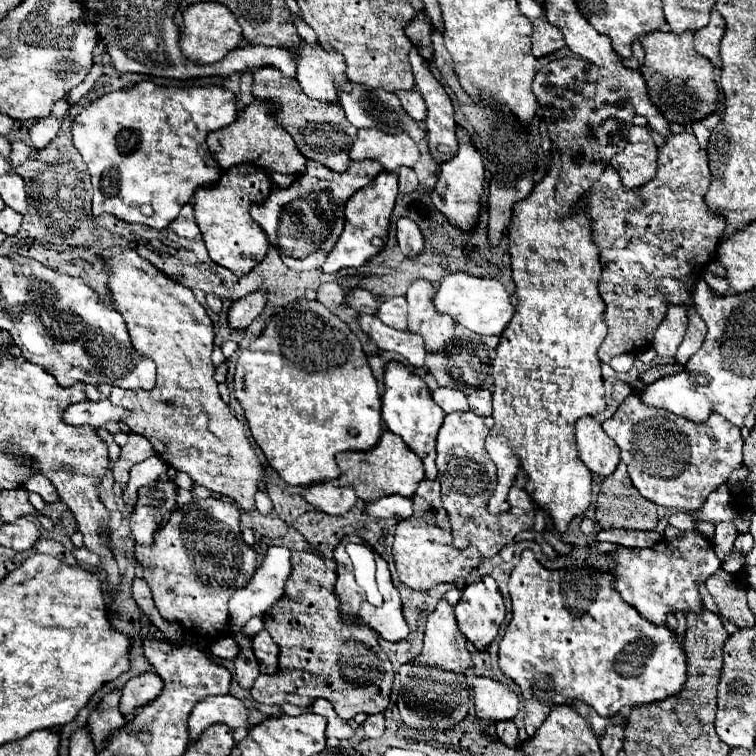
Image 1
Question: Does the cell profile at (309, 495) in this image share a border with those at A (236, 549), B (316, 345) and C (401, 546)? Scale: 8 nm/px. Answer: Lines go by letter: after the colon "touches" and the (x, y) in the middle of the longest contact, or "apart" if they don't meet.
A: apart
B: touches (319, 482)
C: apart

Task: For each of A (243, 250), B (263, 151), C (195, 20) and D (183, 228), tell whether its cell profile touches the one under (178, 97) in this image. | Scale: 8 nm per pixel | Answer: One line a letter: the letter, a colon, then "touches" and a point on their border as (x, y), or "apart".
A: touches (206, 186)
B: touches (214, 131)
C: apart
D: touches (178, 213)

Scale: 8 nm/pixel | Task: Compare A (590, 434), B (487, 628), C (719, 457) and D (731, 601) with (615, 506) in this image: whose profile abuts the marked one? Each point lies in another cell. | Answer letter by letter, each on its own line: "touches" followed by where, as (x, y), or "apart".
A: touches (613, 470)
B: apart
C: touches (634, 485)
D: apart

